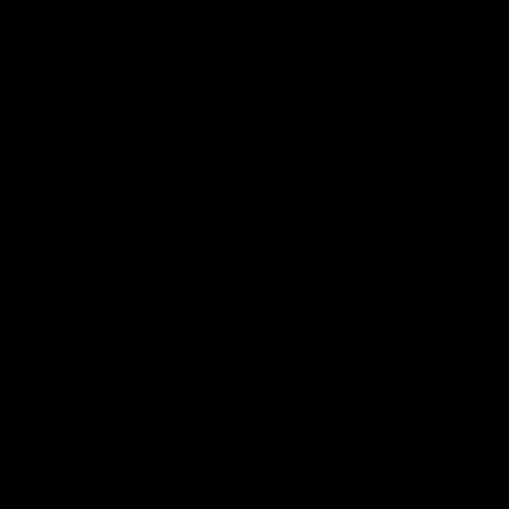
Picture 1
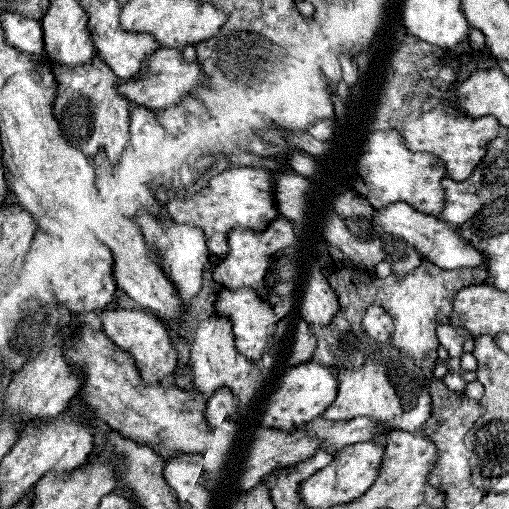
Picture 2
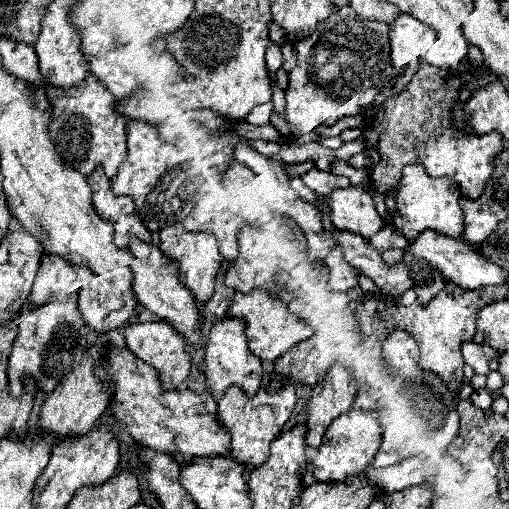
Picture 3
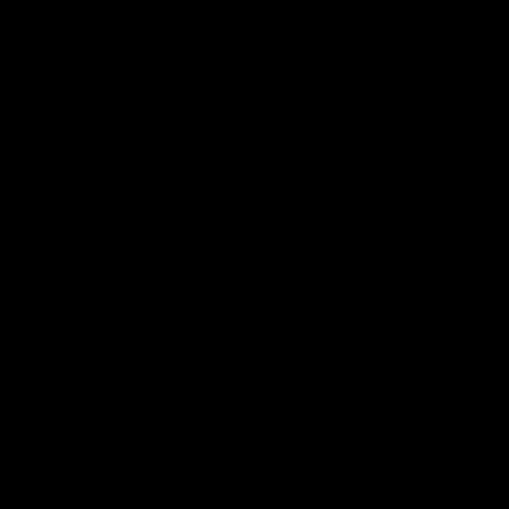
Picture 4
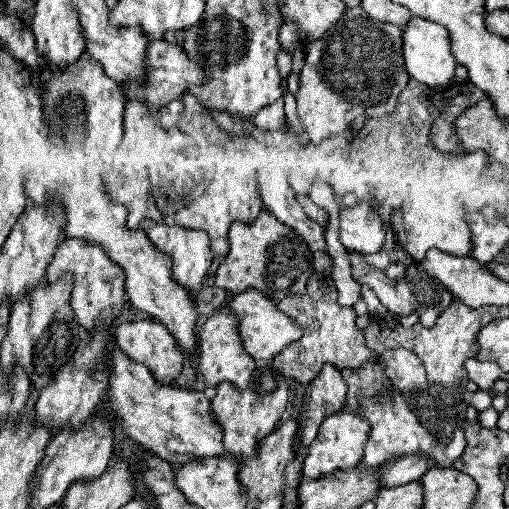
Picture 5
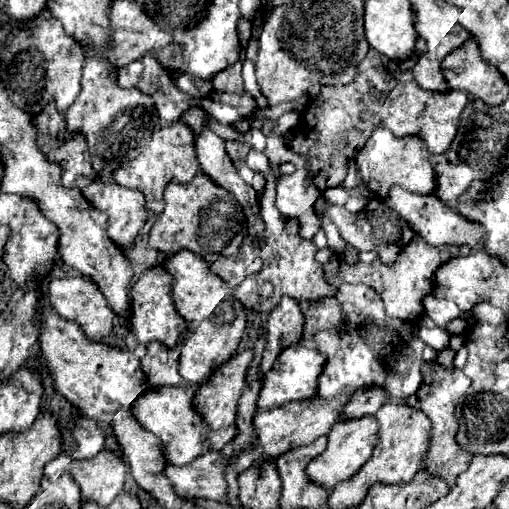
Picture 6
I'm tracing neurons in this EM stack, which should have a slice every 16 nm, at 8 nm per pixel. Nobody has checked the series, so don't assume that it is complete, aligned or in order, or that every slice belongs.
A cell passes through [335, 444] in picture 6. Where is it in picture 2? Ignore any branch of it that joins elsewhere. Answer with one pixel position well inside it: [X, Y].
[355, 469]

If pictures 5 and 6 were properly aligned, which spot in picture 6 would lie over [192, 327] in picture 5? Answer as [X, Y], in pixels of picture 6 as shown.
[124, 286]

